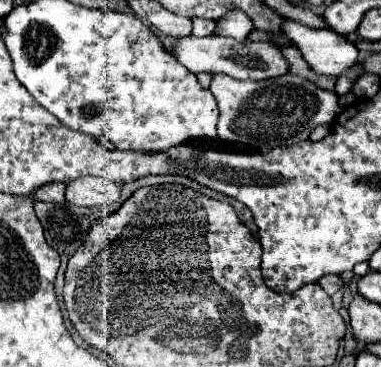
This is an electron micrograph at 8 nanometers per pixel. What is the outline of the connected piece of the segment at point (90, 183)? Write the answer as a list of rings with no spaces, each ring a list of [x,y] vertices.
[[[81,176],[65,188],[65,200],[77,206],[111,206],[117,198],[119,186],[97,176]]]

